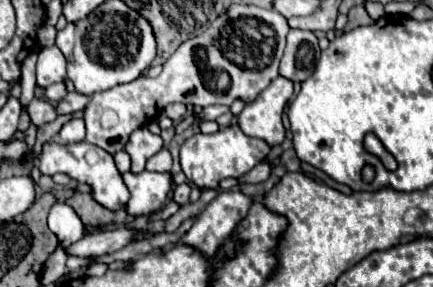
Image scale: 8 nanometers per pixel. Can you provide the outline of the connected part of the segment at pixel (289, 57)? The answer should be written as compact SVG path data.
M290 30L288 44L280 62L280 76L292 82L304 82L320 58L318 38L310 30Z

